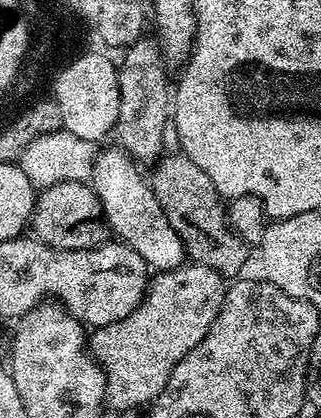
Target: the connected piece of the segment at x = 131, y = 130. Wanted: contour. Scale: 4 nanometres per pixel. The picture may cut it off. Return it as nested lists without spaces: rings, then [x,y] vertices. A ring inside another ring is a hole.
[[[143,37],[135,40],[125,51],[123,61],[117,68],[119,79],[120,109],[118,122],[113,127],[113,134],[118,134],[117,146],[125,151],[131,159],[139,164],[153,164],[163,154],[162,138],[164,137],[164,121],[172,116],[172,83],[166,80],[168,64],[162,54],[161,46],[157,40]]]

